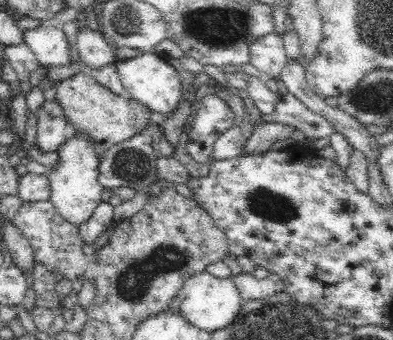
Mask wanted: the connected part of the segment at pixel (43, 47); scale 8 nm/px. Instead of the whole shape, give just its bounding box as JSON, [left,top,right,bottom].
[24,26,71,66]

